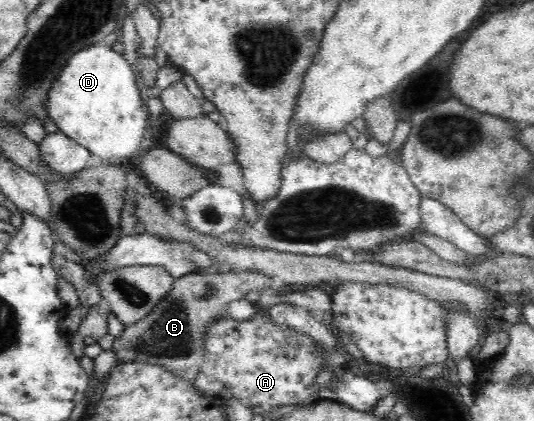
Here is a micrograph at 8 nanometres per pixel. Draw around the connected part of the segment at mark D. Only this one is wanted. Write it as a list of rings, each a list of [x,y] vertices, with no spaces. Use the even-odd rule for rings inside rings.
[[[97,44],[70,55],[50,91],[48,114],[62,133],[103,161],[131,161],[136,155],[150,114],[141,99],[128,60],[107,45]]]

